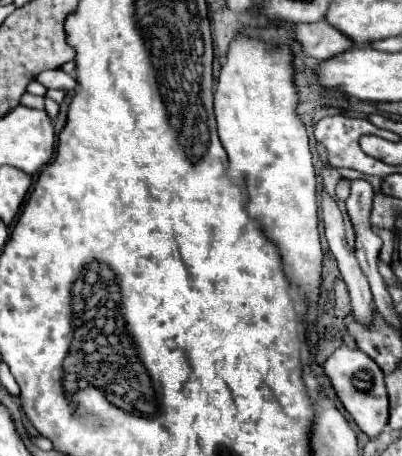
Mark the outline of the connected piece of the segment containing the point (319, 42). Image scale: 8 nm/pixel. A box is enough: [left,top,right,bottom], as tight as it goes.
[296,21,358,61]

